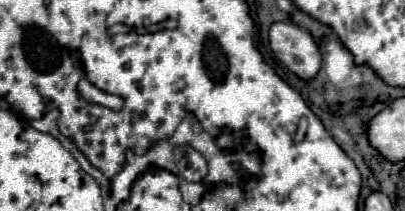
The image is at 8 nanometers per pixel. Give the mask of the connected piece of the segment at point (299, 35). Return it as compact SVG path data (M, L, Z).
M273 22L269 28L273 54L301 80L311 80L321 68L321 54L311 34L293 22Z

